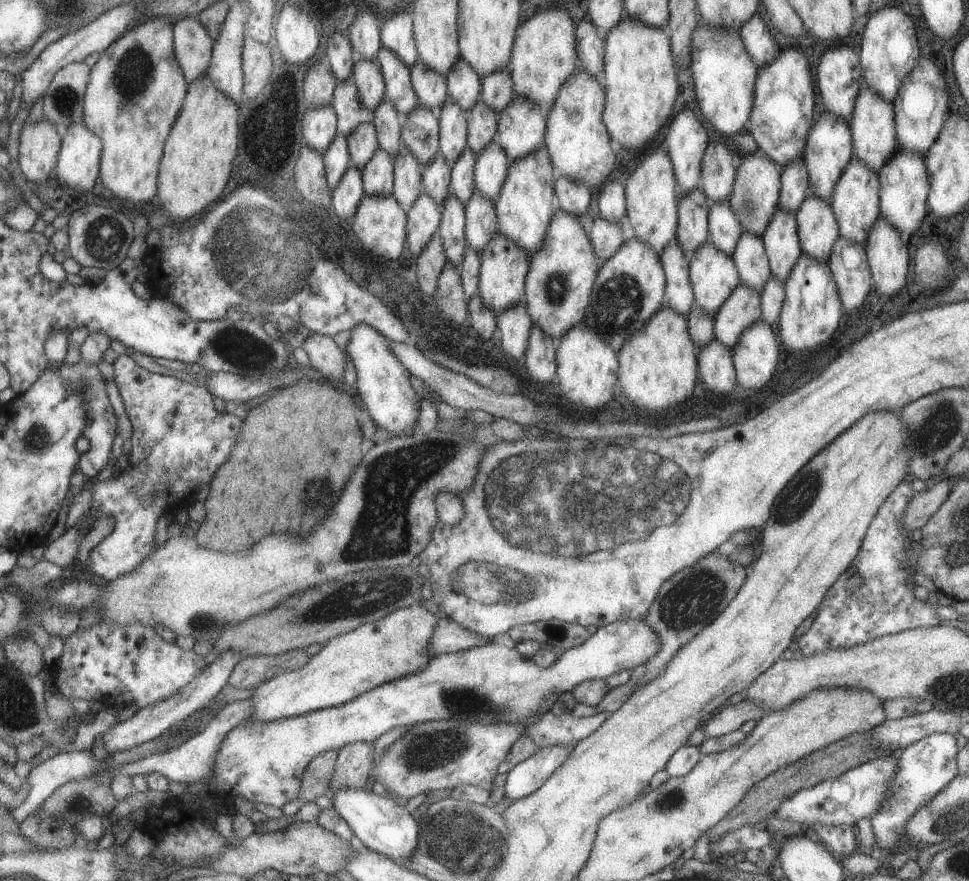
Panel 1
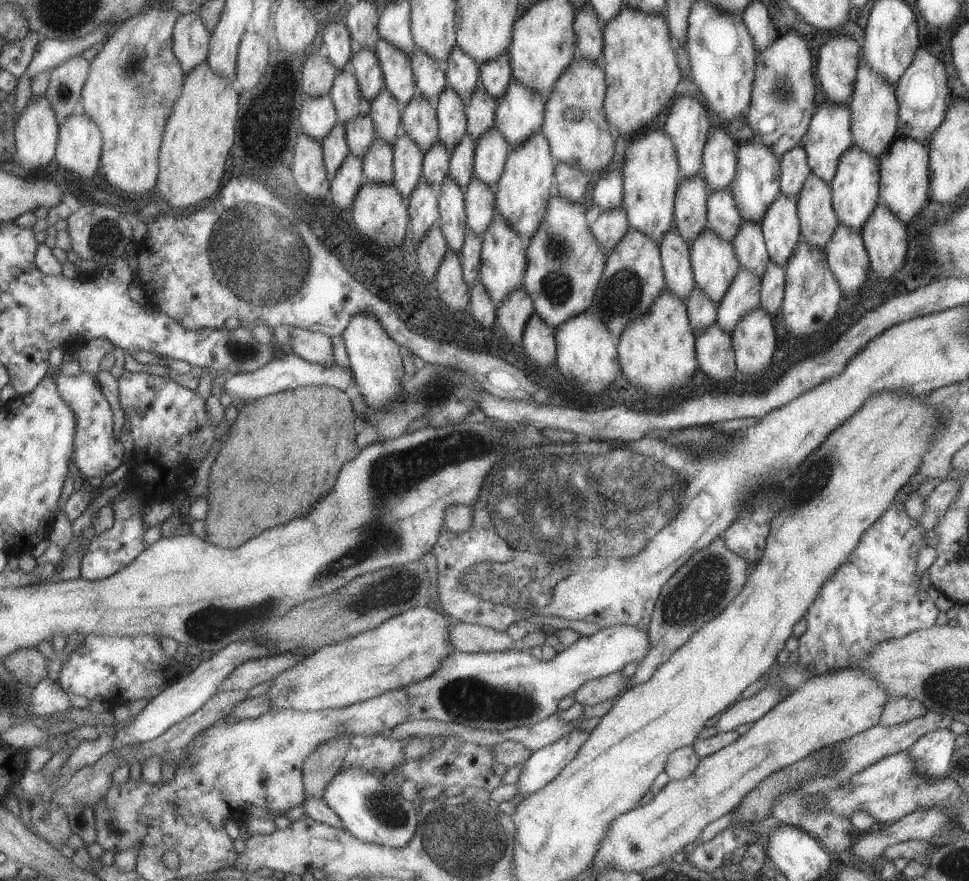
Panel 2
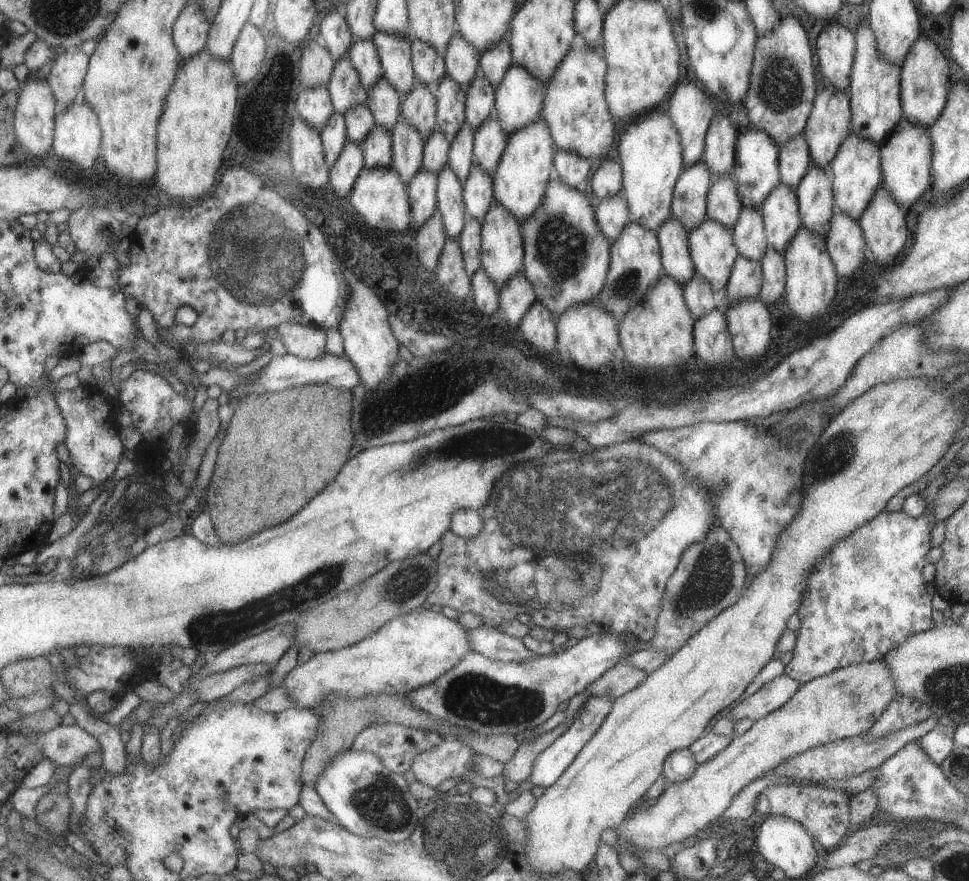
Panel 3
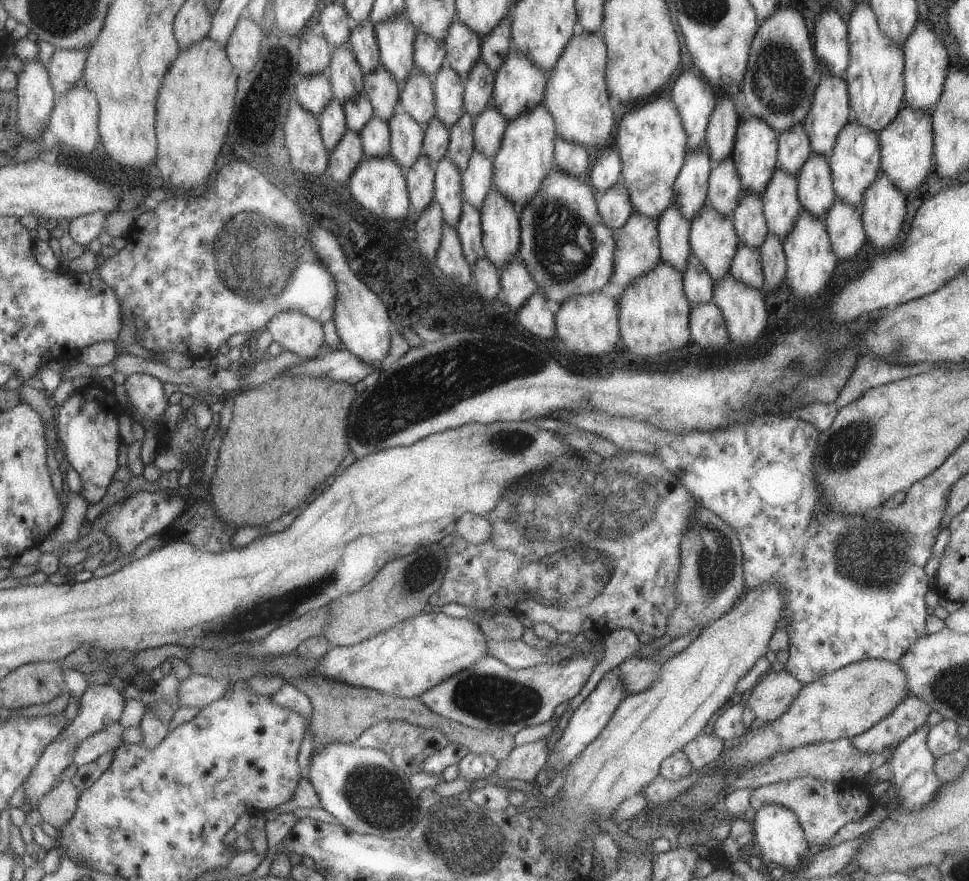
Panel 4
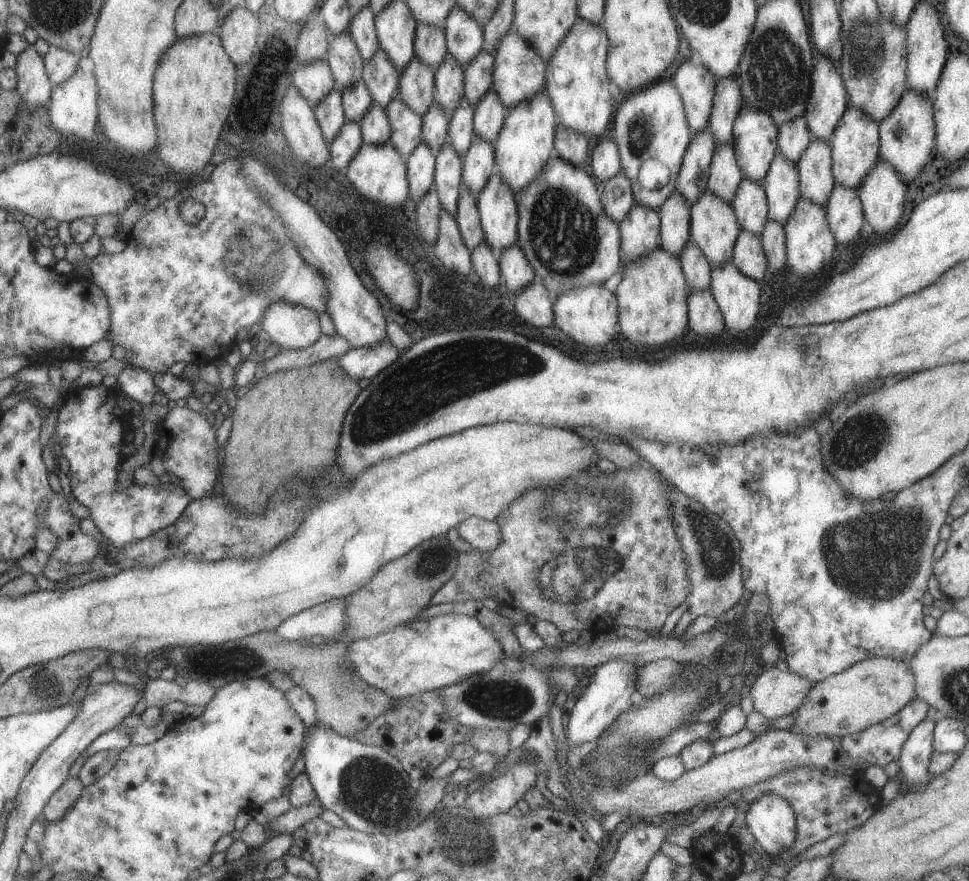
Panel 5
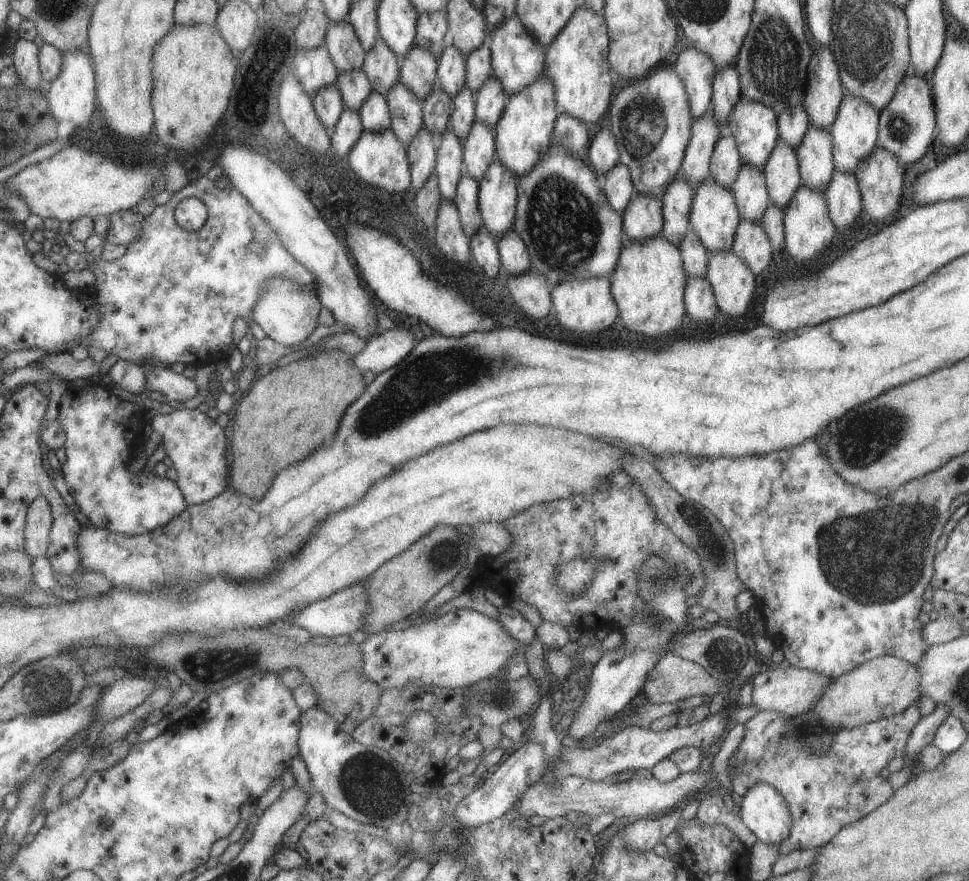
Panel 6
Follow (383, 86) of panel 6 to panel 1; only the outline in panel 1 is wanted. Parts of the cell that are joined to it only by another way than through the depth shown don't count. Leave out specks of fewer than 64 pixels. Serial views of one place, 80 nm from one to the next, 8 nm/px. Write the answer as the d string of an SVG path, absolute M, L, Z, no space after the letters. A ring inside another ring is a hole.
M387 97L381 99L378 107L375 107L372 113L371 123L373 123L376 132L378 146L394 158L399 152L401 144L401 114L395 110L395 107Z

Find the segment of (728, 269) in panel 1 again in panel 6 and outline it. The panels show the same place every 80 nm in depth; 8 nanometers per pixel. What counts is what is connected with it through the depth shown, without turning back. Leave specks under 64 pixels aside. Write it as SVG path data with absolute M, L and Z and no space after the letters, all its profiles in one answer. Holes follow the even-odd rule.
M711 179L703 180L699 186L694 188L690 207L690 226L695 230L695 234L708 252L731 249L734 231L739 220L737 206L735 206L735 200L733 200L730 190L719 186Z

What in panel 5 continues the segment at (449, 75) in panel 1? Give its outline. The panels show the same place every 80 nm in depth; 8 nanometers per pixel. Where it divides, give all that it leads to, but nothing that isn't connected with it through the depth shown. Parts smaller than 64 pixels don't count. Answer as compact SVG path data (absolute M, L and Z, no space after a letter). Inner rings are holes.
M459 5L451 6L443 29L446 51L460 62L461 66L483 50L485 40L482 25Z

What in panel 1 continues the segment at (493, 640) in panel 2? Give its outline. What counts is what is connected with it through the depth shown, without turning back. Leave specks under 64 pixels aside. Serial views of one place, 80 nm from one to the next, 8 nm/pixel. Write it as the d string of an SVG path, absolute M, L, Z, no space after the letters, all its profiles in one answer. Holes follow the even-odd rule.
M441 614L441 618L435 625L434 634L430 638L430 647L434 656L464 651L491 643L492 639L489 637L464 629L445 615Z

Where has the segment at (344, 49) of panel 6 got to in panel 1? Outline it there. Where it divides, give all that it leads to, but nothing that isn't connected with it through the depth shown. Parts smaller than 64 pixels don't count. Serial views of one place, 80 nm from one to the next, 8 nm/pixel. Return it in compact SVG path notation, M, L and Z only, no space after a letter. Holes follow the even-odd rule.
M349 78L336 81L329 104L336 114L337 133L347 136L358 124L372 122L372 110L360 101L357 87Z

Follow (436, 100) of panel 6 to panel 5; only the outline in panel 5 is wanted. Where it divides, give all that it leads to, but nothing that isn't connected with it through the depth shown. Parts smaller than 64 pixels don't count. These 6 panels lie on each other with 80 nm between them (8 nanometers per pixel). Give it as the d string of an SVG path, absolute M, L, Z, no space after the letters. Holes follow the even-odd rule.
M433 100L427 107L427 112L422 114L422 141L434 153L448 140L449 117L440 107L440 104Z

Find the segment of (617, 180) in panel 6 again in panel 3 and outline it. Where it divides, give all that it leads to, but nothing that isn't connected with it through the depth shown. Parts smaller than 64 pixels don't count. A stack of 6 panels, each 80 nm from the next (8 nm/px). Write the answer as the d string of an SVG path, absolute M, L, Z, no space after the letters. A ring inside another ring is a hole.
M621 192L600 200L594 209L595 224L610 242L617 238L621 229L628 223L627 201Z

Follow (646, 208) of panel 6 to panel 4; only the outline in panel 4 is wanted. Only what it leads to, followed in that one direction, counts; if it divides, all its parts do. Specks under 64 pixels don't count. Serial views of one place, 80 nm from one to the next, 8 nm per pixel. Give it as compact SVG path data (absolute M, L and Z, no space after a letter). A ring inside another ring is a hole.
M632 211L631 216L618 228L613 231L614 238L614 271L610 276L611 282L617 286L616 302L620 292L634 281L635 277L654 269L661 261L658 241L657 219L645 217L644 214Z

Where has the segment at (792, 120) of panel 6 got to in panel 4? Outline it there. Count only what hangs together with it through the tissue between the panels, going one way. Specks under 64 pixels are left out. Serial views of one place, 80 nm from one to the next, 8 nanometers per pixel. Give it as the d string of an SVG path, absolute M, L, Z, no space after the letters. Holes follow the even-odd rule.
M802 123L794 124L776 134L778 142L776 166L797 176L802 162L812 153L807 134Z

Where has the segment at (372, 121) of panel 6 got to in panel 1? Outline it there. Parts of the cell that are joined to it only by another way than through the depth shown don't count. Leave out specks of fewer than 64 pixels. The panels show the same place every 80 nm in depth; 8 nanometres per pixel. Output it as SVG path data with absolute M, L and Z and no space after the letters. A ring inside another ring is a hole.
M375 149L362 168L365 195L391 195L394 158L383 149Z

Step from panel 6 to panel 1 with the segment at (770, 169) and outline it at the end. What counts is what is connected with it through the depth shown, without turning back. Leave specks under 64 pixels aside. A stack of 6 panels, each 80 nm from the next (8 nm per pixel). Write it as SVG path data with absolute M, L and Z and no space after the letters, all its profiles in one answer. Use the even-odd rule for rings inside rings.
M777 204L769 222L764 226L761 237L770 274L784 282L802 252L795 213Z

